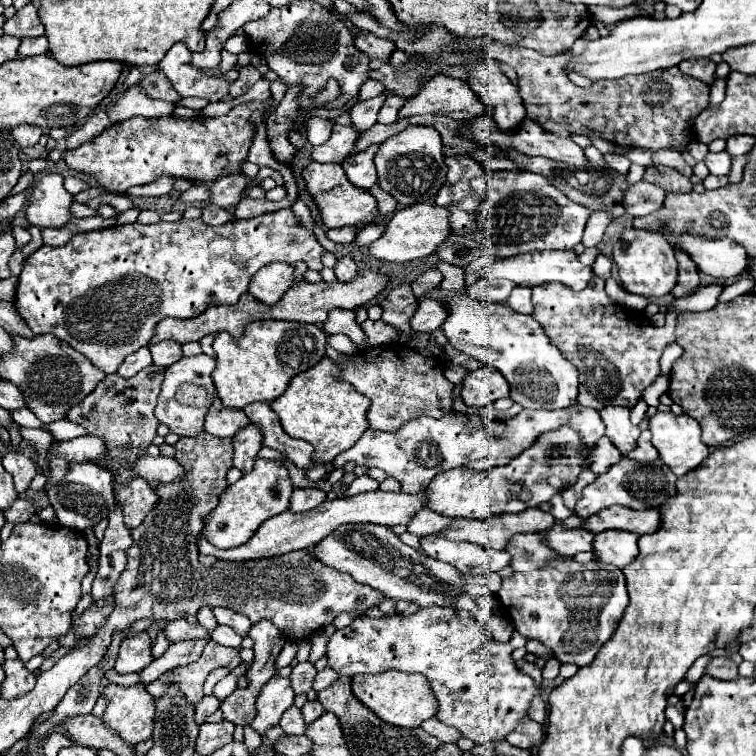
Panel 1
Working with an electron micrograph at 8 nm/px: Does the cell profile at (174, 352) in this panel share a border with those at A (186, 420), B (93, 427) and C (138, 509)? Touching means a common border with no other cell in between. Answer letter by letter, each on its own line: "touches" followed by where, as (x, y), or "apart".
A: touches (174, 362)
B: touches (158, 365)
C: apart

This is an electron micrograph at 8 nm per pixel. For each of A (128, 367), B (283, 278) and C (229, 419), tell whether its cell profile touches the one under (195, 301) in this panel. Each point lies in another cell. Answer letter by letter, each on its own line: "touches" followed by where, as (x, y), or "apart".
A: touches (128, 355)
B: touches (265, 265)
C: apart

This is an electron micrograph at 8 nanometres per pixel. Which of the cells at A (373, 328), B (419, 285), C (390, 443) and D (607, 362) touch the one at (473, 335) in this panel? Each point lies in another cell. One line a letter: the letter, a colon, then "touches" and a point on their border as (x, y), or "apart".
A: apart
B: touches (428, 290)
C: touches (546, 409)
D: touches (560, 353)

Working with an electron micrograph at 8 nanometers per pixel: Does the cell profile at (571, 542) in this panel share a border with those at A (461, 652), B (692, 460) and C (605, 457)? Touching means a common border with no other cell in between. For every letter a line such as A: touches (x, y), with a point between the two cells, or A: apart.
A: apart
B: apart
C: apart

